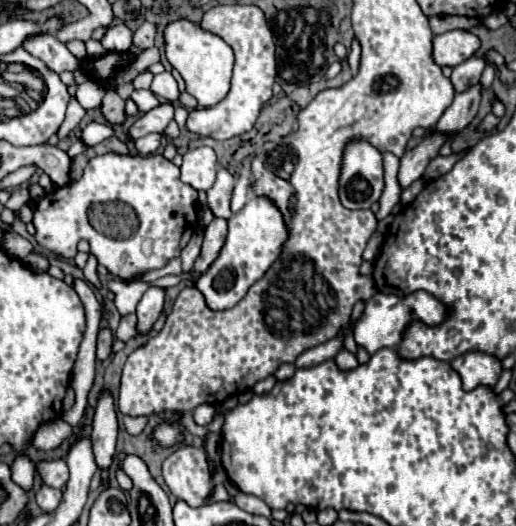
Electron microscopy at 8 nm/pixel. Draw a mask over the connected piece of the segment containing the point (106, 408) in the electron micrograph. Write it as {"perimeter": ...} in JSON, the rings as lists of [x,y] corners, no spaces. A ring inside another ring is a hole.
{"perimeter":[[[102,389],[96,399],[94,417],[92,417],[92,445],[94,457],[98,467],[102,467],[102,481],[108,487],[106,469],[112,465],[112,457],[116,453],[116,435],[118,435],[118,421],[116,421],[116,407],[110,389]]]}

